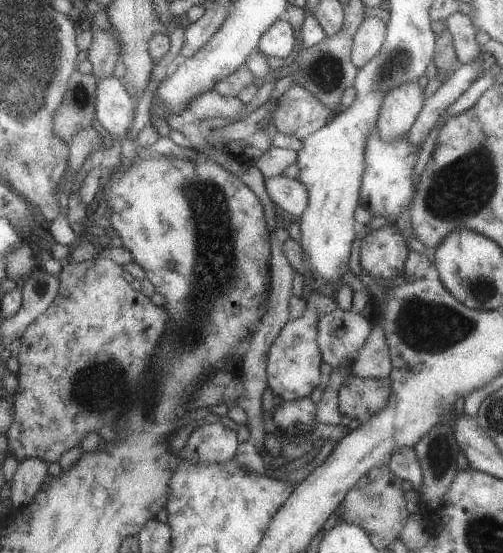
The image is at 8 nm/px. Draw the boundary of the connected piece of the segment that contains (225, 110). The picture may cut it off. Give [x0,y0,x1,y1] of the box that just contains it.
[183,91,243,121]

